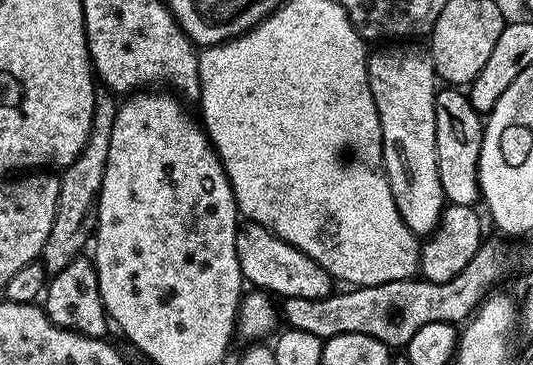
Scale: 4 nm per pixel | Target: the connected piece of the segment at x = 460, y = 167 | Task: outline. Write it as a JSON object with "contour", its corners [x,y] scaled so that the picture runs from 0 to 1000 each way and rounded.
{"contour":[[[837,233],[816,247],[814,307],[818,310],[818,463],[826,463],[826,507],[835,553],[889,567],[904,542],[897,455],[908,356],[906,318],[899,315],[893,299],[886,299],[880,258],[852,233]]]}

